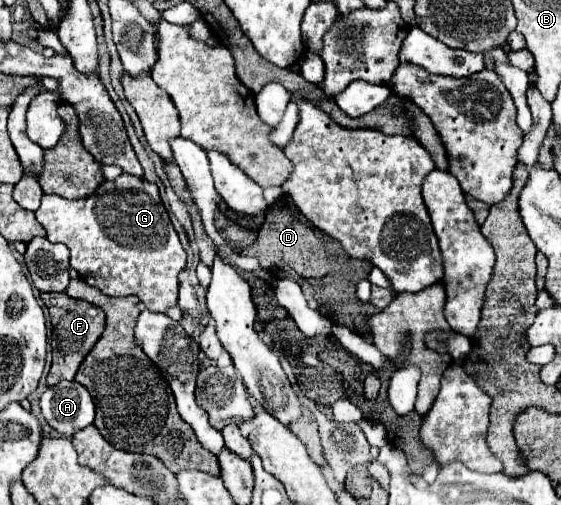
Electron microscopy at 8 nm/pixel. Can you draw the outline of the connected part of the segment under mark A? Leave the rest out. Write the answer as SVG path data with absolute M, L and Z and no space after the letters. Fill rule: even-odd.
M59 381L41 395L45 421L63 437L73 437L95 419L95 405L89 391L77 381Z

